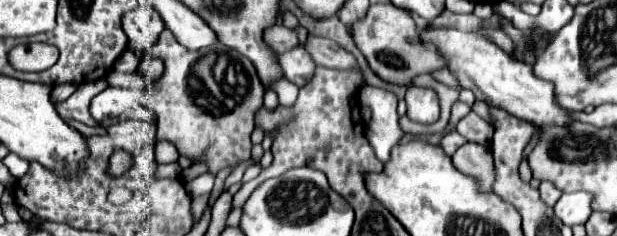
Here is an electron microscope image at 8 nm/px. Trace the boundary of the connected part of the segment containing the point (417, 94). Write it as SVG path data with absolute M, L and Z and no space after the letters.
M408 87L406 93L408 117L420 123L436 123L440 117L438 95L430 87Z

